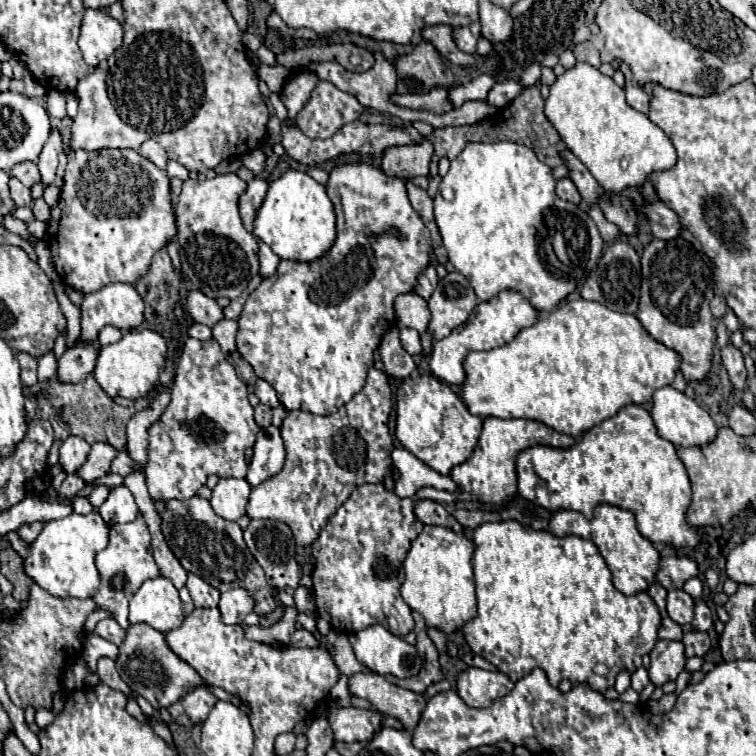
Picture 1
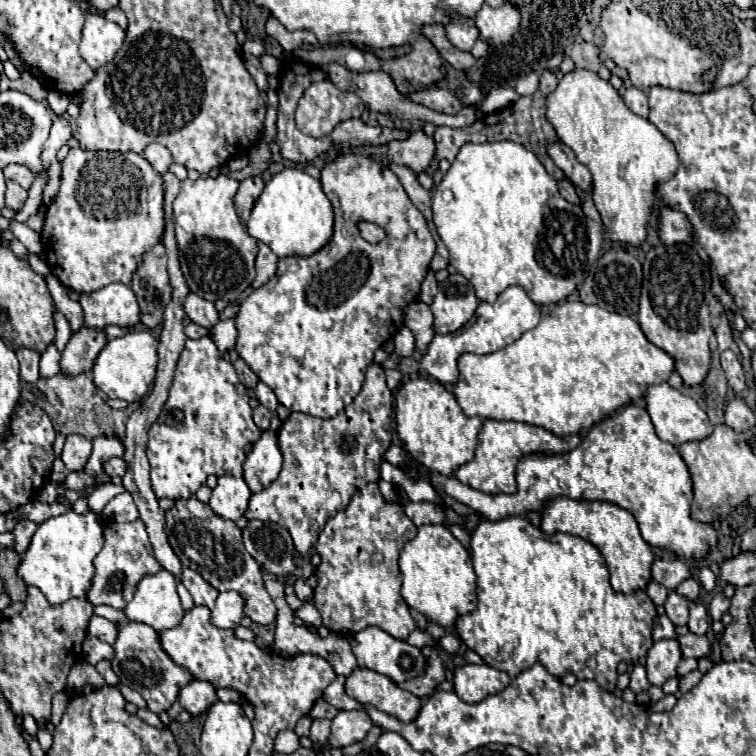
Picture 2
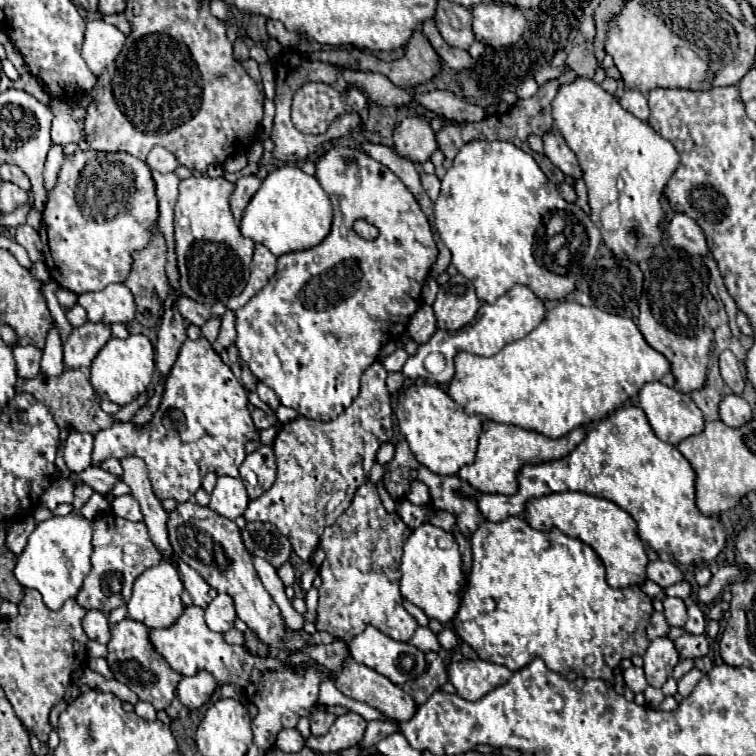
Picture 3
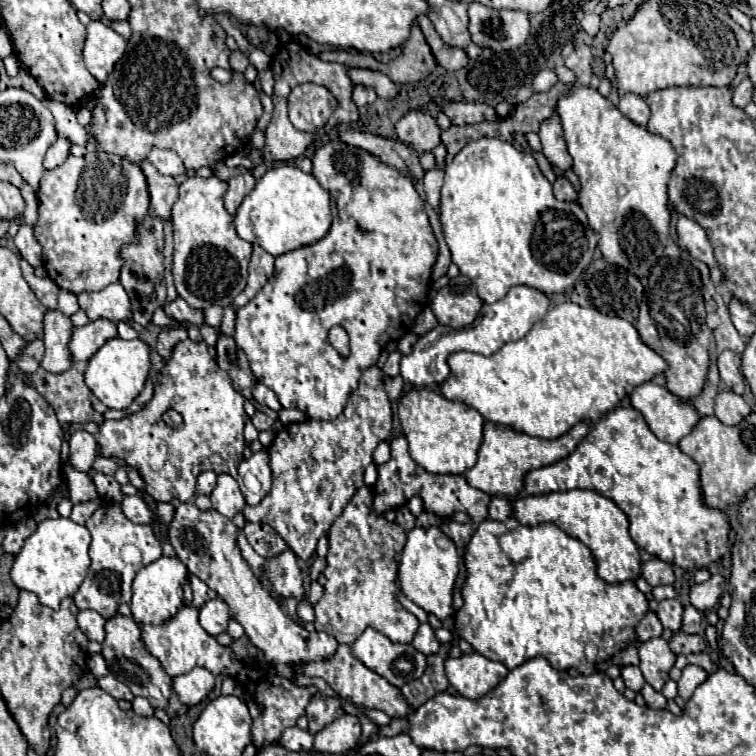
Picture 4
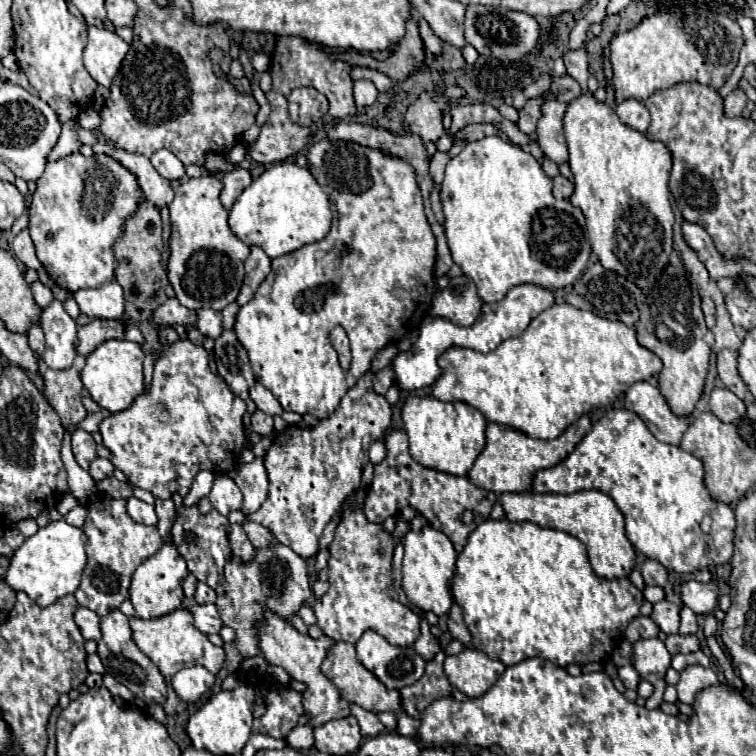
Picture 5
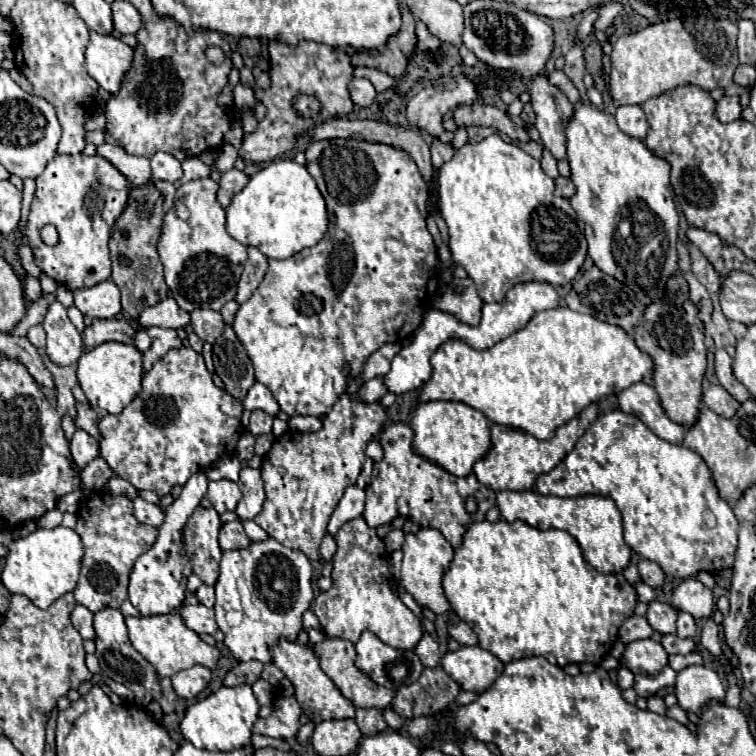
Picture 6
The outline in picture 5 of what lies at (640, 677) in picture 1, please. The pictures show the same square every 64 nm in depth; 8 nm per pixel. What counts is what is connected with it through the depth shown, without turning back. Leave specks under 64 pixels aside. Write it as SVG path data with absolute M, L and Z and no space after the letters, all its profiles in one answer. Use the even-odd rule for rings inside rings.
M624 666L624 668L620 668L620 670L618 670L618 676L620 676L620 680L624 682L626 688L636 690L638 684L640 684L640 674L636 672L634 666Z

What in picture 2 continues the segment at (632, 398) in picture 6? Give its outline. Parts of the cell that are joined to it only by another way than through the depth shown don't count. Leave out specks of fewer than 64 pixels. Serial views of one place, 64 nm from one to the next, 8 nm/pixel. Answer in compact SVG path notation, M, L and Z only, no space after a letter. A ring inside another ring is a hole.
M666 382L658 386L650 386L646 390L646 410L656 426L658 438L664 442L670 442L672 446L680 446L684 442L694 442L694 440L704 440L712 432L712 424L708 422L706 412L688 394L674 390Z

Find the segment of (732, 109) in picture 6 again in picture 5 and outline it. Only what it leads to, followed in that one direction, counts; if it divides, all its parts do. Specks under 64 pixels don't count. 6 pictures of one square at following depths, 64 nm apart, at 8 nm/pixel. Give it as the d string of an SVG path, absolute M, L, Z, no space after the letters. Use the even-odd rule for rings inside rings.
M736 88L730 96L726 96L724 110L726 110L728 116L740 116L744 112L744 108L746 108L746 102L748 102L748 98L746 98L744 90Z

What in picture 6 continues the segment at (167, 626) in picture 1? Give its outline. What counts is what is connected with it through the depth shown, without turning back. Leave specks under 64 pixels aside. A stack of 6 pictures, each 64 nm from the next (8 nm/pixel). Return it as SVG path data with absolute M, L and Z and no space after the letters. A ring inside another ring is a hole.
M198 472L194 474L186 486L182 488L180 498L176 498L168 508L166 508L166 520L164 524L158 528L158 540L156 544L142 554L130 574L130 586L128 586L128 600L134 604L134 608L142 614L142 616L156 616L156 614L170 614L176 612L184 598L186 598L186 580L192 574L192 566L190 560L182 548L182 528L188 520L188 516L196 510L196 506L200 504L200 500L206 496L208 490L208 476L206 472Z

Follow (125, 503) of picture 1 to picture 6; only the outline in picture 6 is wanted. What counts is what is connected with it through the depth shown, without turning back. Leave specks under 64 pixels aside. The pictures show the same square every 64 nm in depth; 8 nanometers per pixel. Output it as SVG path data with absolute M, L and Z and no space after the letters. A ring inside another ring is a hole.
M134 498L132 506L134 506L132 512L134 512L136 520L140 520L142 524L158 528L164 522L164 512L156 504L150 504L150 502L142 500L142 498Z

